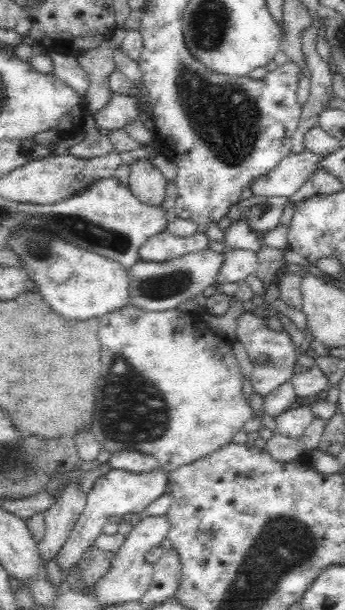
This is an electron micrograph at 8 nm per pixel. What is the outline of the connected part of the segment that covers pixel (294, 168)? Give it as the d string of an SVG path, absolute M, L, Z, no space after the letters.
M303 151L290 154L265 175L258 177L251 183L250 188L255 196L283 196L293 195L309 179L319 161L326 155Z

